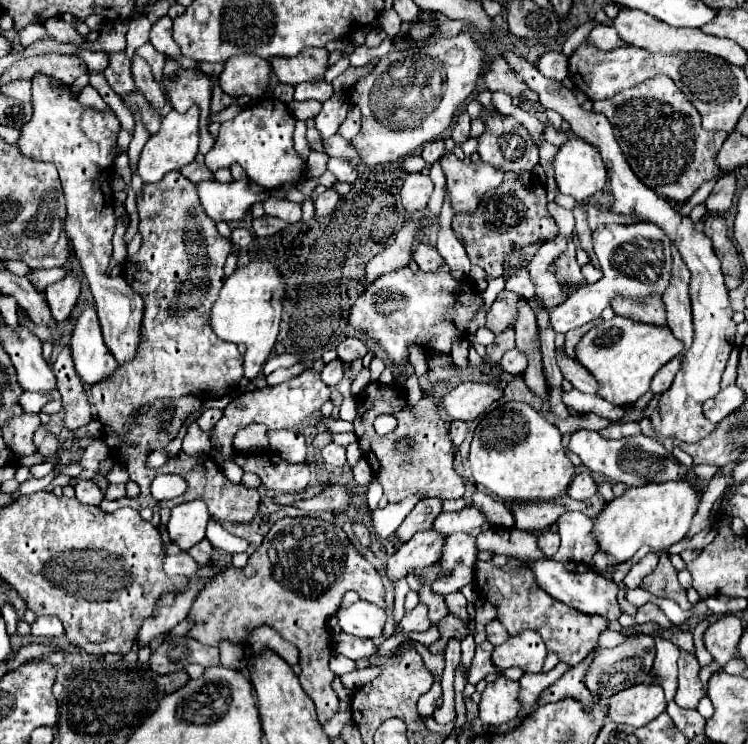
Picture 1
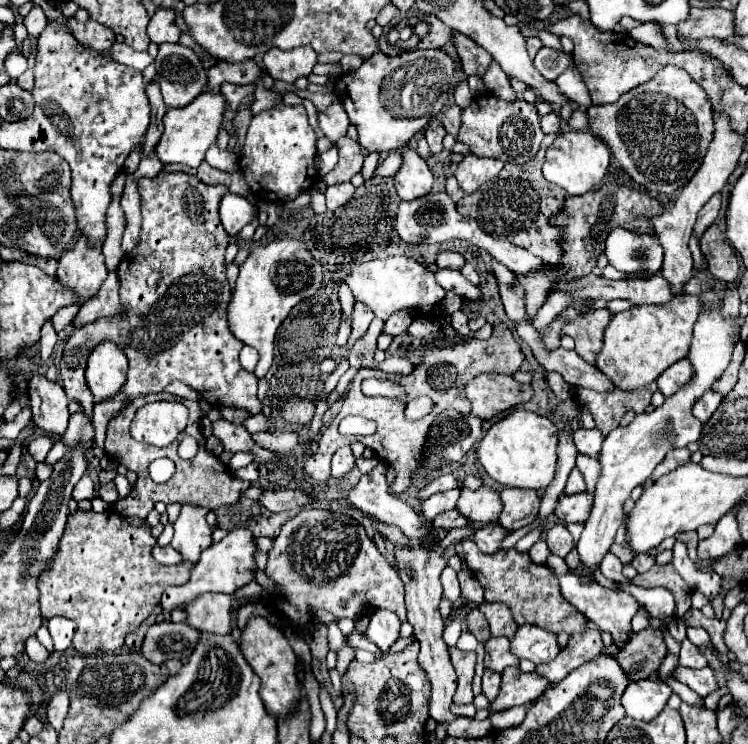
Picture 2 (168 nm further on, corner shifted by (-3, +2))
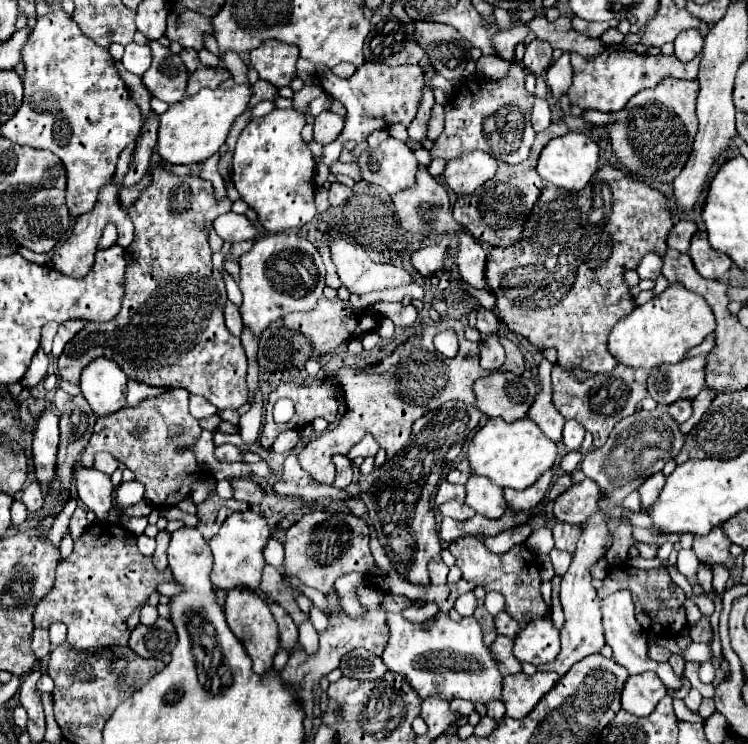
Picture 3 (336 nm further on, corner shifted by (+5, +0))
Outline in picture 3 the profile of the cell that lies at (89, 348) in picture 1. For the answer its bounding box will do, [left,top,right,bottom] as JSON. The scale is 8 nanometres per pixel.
[80,358,126,416]

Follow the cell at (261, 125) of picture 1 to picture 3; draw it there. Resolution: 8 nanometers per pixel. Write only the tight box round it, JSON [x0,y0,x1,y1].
[234,108,316,232]

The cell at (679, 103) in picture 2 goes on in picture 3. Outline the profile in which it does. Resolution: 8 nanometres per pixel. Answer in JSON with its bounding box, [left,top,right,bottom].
[608,78,696,186]

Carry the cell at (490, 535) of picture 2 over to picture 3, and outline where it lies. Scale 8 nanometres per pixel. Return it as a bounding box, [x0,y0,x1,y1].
[484,524,532,554]

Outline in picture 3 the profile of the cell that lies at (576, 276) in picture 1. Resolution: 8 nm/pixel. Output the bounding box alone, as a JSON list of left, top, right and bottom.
[454,122,568,246]

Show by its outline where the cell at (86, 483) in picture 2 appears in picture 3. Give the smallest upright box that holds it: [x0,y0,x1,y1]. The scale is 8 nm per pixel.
[42,502,76,548]

